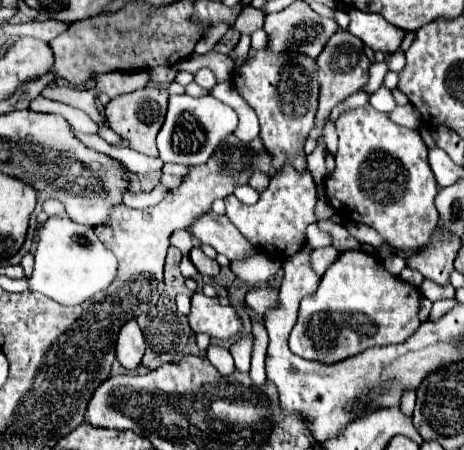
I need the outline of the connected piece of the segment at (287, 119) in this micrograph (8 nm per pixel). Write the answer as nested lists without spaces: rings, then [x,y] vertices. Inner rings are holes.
[[[266,46],[258,50],[242,68],[238,68],[234,74],[234,86],[238,88],[240,96],[244,96],[244,100],[254,108],[260,120],[260,138],[274,158],[274,170],[280,170],[286,162],[294,164],[296,170],[304,170],[304,142],[314,126],[320,94],[316,60],[300,52],[274,52],[270,46]]]

